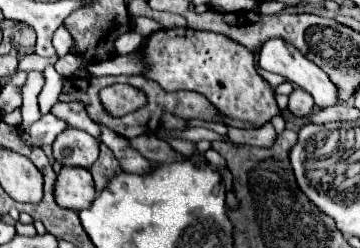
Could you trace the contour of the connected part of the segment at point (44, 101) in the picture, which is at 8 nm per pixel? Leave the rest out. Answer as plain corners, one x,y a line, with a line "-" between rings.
47,66
43,74
45,74
45,80
47,80
47,82
45,82
45,86
43,86
41,94
39,94
39,110
41,110
43,114
47,114
49,108
59,100
61,84
63,84
65,78
63,78
61,74
57,74
53,66

